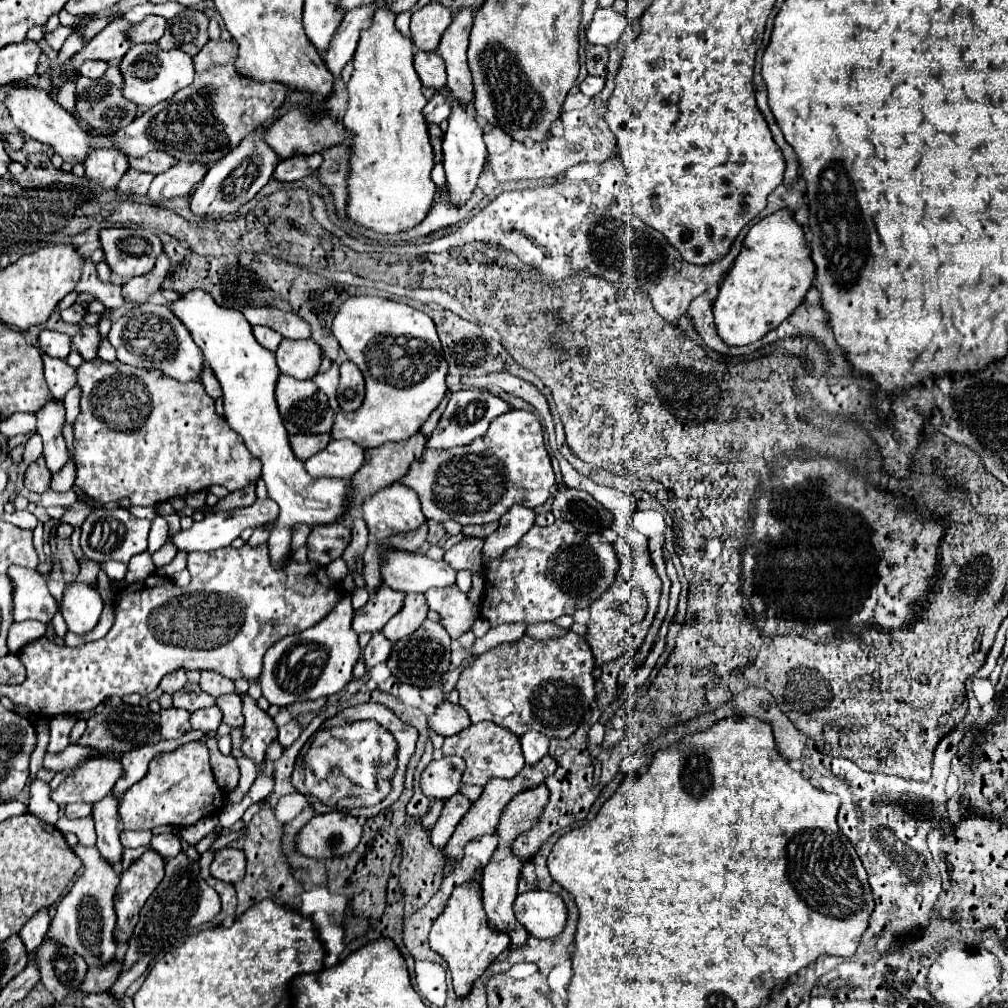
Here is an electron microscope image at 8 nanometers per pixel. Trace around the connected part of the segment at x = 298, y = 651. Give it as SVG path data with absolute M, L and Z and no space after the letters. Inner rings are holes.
M342 589L342 599L334 605L328 617L302 633L282 637L264 655L264 667L260 675L262 695L278 707L286 707L296 701L308 701L338 693L350 679L352 669L360 657L358 635L352 629L352 603L348 591Z

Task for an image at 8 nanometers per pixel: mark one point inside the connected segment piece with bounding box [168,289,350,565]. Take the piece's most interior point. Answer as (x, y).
(248, 373)

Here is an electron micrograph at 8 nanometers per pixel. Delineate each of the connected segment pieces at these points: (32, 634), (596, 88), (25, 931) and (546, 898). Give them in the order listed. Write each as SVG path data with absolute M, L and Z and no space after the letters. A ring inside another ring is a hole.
M40 621L14 623L10 627L10 633L8 633L8 649L10 649L10 653L18 653L26 643L44 637L46 629L48 629L46 623L40 623Z
M588 75L588 77L580 83L580 91L582 91L584 95L588 95L588 97L598 95L598 93L602 91L602 87L604 87L604 77L592 77L592 75Z
M42 907L32 919L28 919L28 923L22 927L20 931L20 937L28 949L28 953L32 953L40 943L42 939L46 937L48 933L48 925L50 925L50 915L48 915L48 907Z
M526 891L514 901L514 915L530 935L538 939L556 937L566 923L566 907L560 895L552 891Z

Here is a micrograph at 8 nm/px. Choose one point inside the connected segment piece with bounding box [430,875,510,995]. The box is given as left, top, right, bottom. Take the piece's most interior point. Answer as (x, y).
(461, 933)

